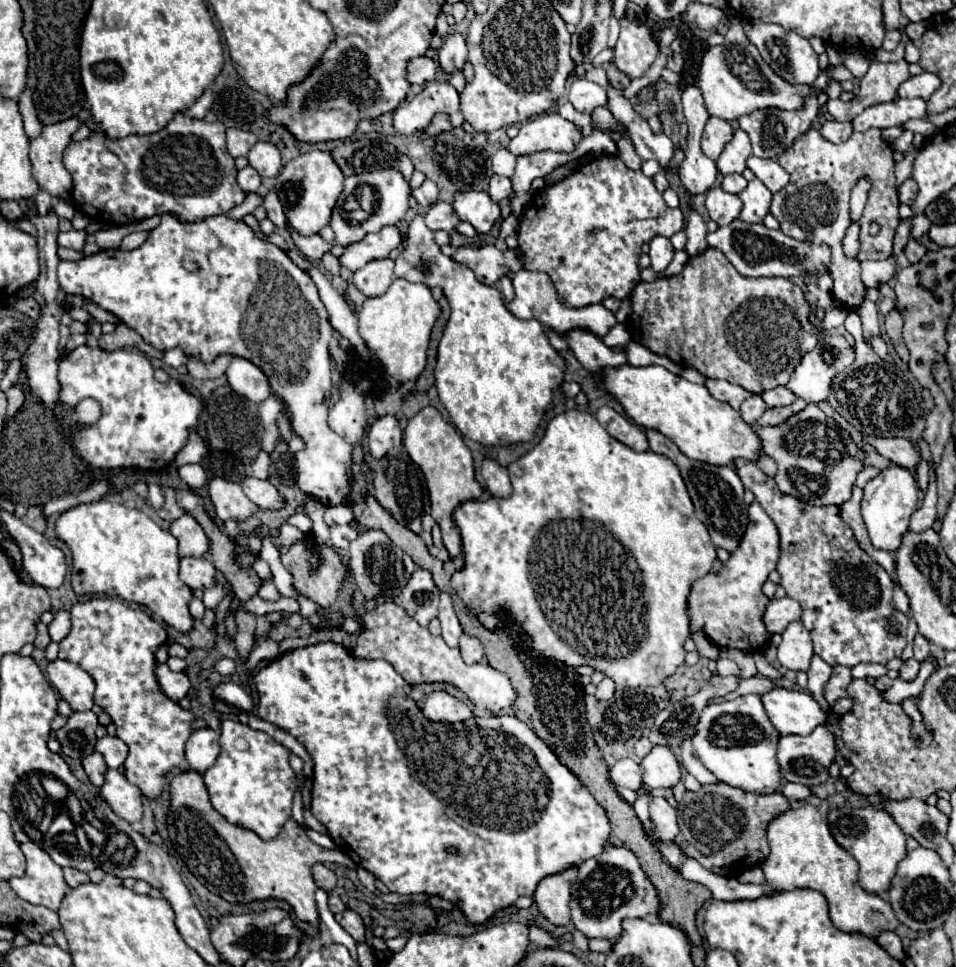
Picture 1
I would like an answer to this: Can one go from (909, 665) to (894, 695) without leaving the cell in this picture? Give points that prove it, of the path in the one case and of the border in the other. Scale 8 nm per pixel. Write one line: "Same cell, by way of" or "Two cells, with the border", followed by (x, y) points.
Two cells, with the border (899, 677), (901, 677), (903, 680), (906, 680), (907, 682), (915, 681), (915, 678), (917, 678), (920, 670), (920, 663)

